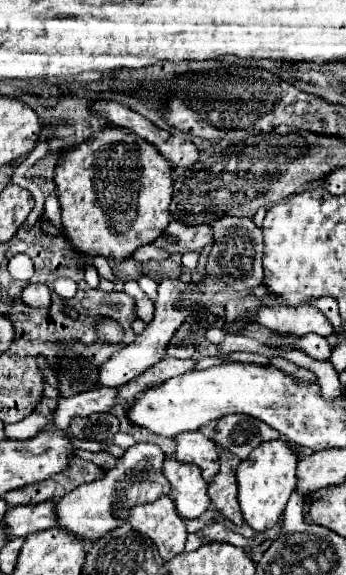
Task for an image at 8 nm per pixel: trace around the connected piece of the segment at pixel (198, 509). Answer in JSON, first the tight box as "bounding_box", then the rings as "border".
{"bounding_box":[163,457,211,519],"border":[[[169,457],[165,459],[163,473],[171,483],[171,497],[183,519],[197,519],[209,509],[211,499],[207,495],[207,483],[197,465],[185,465]]]}

